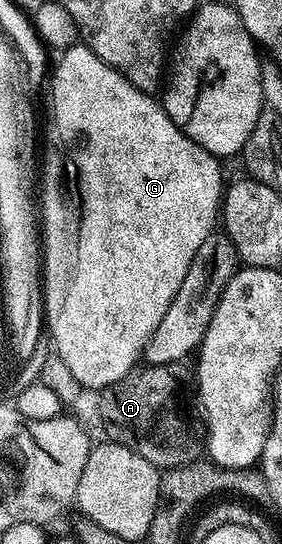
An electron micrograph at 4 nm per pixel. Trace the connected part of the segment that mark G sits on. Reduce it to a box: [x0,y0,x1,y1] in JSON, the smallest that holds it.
[50,43,222,391]

